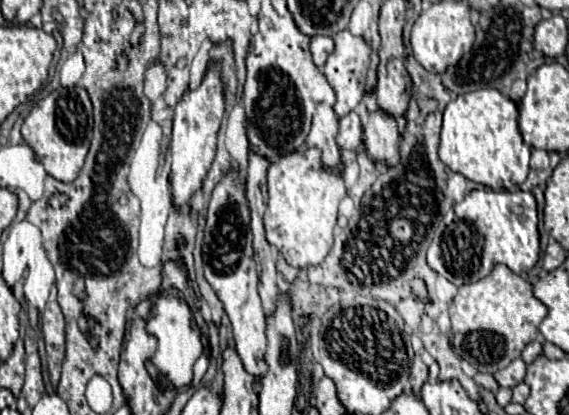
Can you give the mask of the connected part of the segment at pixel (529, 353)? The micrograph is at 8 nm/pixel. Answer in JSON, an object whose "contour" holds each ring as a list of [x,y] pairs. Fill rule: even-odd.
{"contour":[[[532,341],[532,343],[526,345],[526,349],[522,351],[522,359],[524,359],[526,363],[532,363],[540,353],[542,353],[542,343],[540,343],[540,341]]]}

